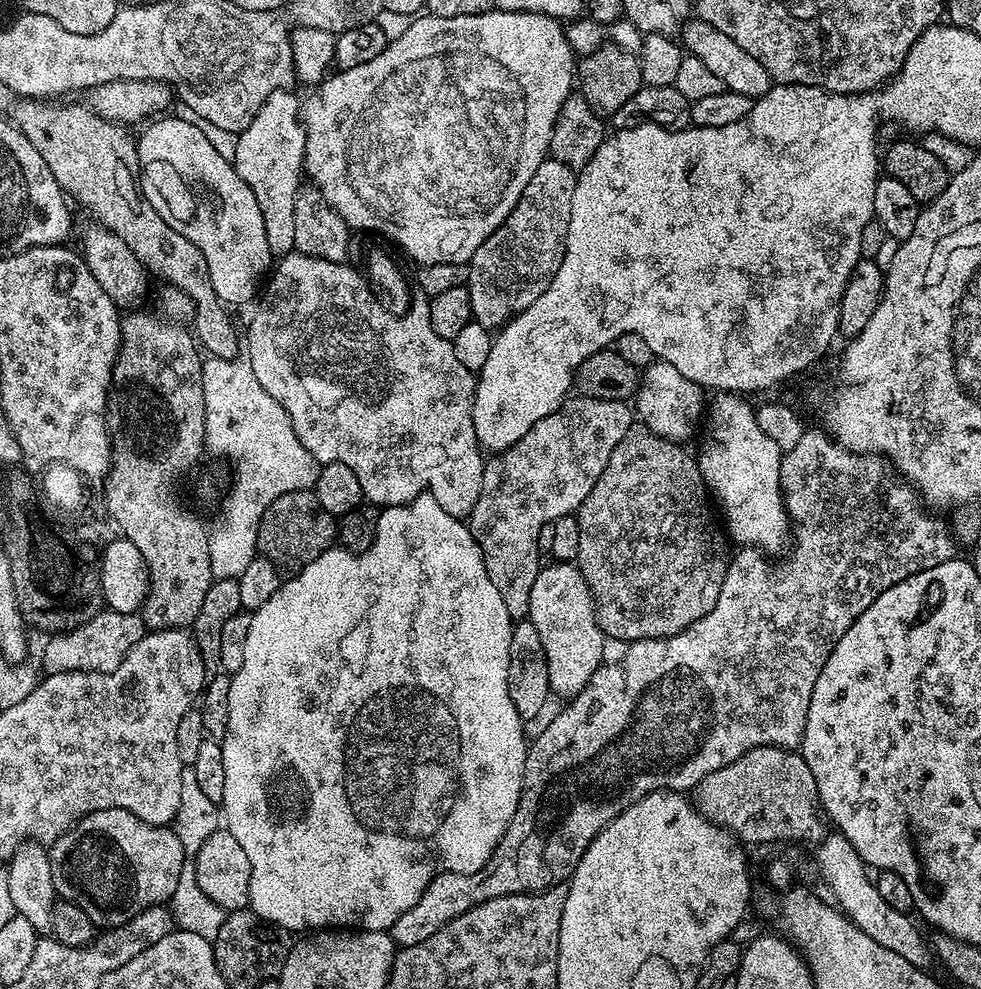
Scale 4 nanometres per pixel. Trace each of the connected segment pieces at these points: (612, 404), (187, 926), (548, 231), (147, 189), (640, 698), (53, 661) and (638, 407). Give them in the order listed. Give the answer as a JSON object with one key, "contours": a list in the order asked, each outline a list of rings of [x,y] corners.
{"contours":[[[[576,394],[565,400],[554,414],[530,426],[518,442],[504,452],[495,453],[485,463],[482,490],[466,523],[474,542],[478,542],[482,550],[486,574],[490,574],[490,582],[494,582],[498,594],[502,594],[502,602],[506,602],[506,610],[510,610],[513,621],[525,619],[530,610],[530,590],[542,567],[542,554],[538,550],[538,534],[542,534],[542,526],[579,513],[582,502],[586,502],[586,494],[590,494],[590,490],[594,490],[594,482],[602,478],[602,470],[606,470],[606,462],[610,462],[610,454],[614,454],[614,446],[626,438],[626,430],[633,426],[634,412],[625,401]]],[[[186,766],[182,770],[182,795],[178,802],[178,810],[174,814],[174,820],[176,820],[174,830],[178,834],[178,842],[182,842],[185,858],[182,862],[182,871],[178,874],[178,886],[174,886],[174,894],[170,901],[172,918],[176,922],[184,920],[183,931],[196,931],[202,934],[202,938],[213,940],[218,934],[218,926],[222,926],[226,913],[214,902],[210,902],[206,894],[202,894],[202,888],[198,886],[195,856],[198,850],[202,850],[202,842],[206,842],[210,834],[221,831],[222,808],[221,805],[210,802],[209,796],[200,789],[198,777],[194,775],[191,766]]],[[[546,158],[538,166],[538,170],[534,170],[534,178],[530,178],[522,198],[514,206],[506,222],[502,222],[502,226],[498,226],[498,230],[494,230],[494,234],[490,234],[490,238],[486,238],[482,246],[478,246],[470,261],[466,287],[470,294],[473,321],[481,329],[503,328],[513,316],[530,307],[550,286],[554,274],[558,274],[558,266],[562,266],[564,257],[564,243],[570,222],[570,198],[574,198],[576,178],[577,173],[573,168]]],[[[172,115],[153,119],[147,125],[149,128],[136,140],[140,188],[144,191],[144,199],[150,202],[150,206],[160,215],[162,222],[166,222],[166,226],[182,234],[182,238],[190,238],[190,242],[194,242],[194,246],[202,250],[206,266],[210,270],[210,282],[214,282],[214,294],[218,294],[224,305],[244,304],[252,299],[255,301],[274,264],[270,242],[266,242],[266,222],[262,222],[258,198],[254,198],[254,190],[250,190],[250,186],[242,182],[235,164],[222,158],[222,154],[214,150],[210,138],[206,138],[206,134],[198,130],[198,126],[190,126],[190,122],[179,115]]],[[[806,430],[802,438],[794,445],[794,450],[783,453],[780,458],[780,491],[784,494],[784,506],[788,510],[789,521],[794,525],[794,539],[791,541],[792,553],[781,564],[771,564],[769,557],[759,547],[744,546],[739,549],[740,553],[733,555],[728,562],[728,569],[722,582],[722,590],[718,594],[718,602],[714,602],[714,610],[698,622],[686,626],[673,636],[662,638],[650,638],[649,640],[634,640],[627,645],[621,660],[613,664],[601,663],[600,668],[590,678],[590,682],[582,691],[571,697],[563,709],[557,711],[554,722],[542,730],[542,734],[531,737],[526,754],[526,766],[524,767],[524,785],[522,794],[518,798],[518,810],[514,810],[514,818],[506,826],[506,834],[498,842],[492,857],[477,872],[466,874],[454,874],[443,872],[438,874],[426,886],[422,898],[394,922],[390,930],[392,941],[397,949],[418,946],[418,942],[426,942],[430,934],[442,930],[446,922],[458,918],[458,914],[466,914],[474,906],[486,902],[490,898],[502,898],[510,894],[522,894],[523,892],[537,893],[546,892],[555,884],[563,884],[572,878],[572,871],[578,866],[582,854],[590,846],[590,842],[607,826],[614,817],[622,814],[634,800],[642,799],[651,792],[679,792],[687,793],[696,787],[706,774],[714,774],[714,770],[722,770],[730,762],[742,758],[755,748],[762,746],[774,746],[775,748],[799,749],[804,731],[806,730],[806,714],[810,710],[810,694],[814,694],[814,682],[818,682],[818,674],[822,674],[822,666],[826,666],[826,658],[830,650],[850,630],[853,624],[864,611],[870,607],[880,595],[890,586],[918,574],[924,568],[933,568],[942,562],[953,559],[957,555],[953,533],[922,503],[917,491],[892,467],[891,463],[883,456],[875,454],[861,454],[852,452],[837,444],[827,432],[823,430]]],[[[111,610],[97,611],[96,615],[88,617],[83,624],[63,634],[52,634],[47,637],[48,645],[44,648],[44,672],[113,672],[130,654],[130,650],[144,636],[146,629],[144,621],[135,612],[122,614]]],[[[656,360],[651,366],[643,369],[640,387],[634,397],[634,412],[639,423],[667,440],[688,442],[702,424],[706,412],[706,392],[699,384],[690,382],[686,374],[674,370],[664,360]]]]}

